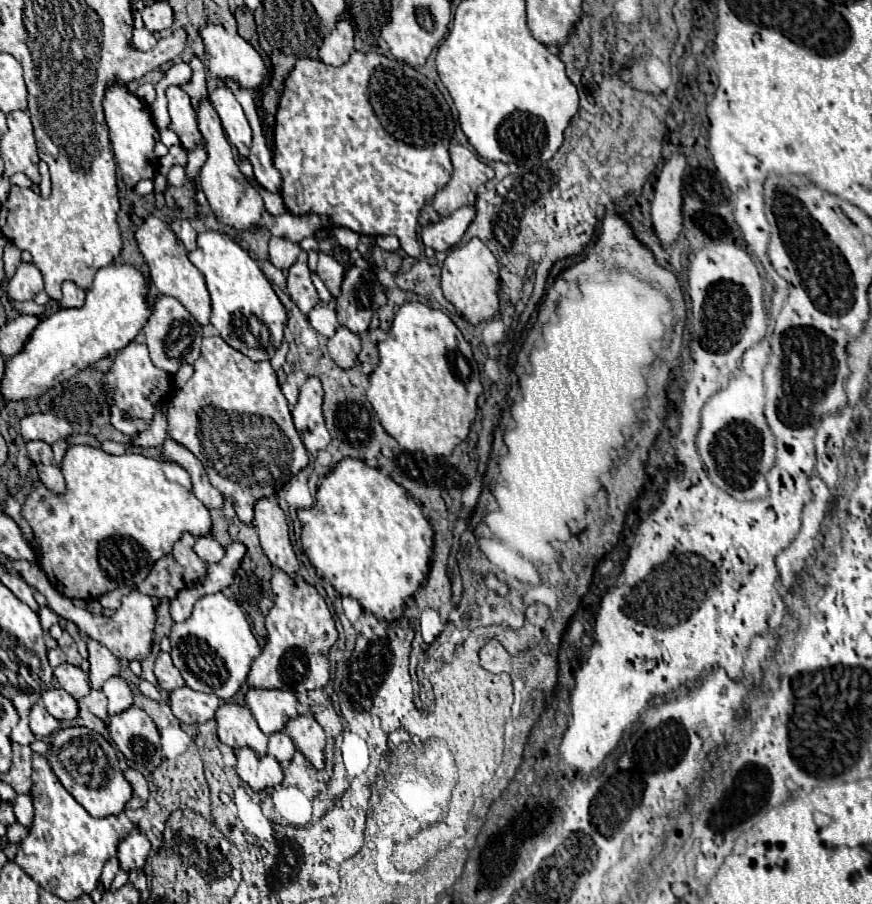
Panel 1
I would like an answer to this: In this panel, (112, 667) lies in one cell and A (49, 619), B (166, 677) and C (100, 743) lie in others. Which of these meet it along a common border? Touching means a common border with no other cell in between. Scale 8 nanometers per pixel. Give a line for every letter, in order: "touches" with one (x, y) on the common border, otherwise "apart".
A: apart
B: apart
C: apart

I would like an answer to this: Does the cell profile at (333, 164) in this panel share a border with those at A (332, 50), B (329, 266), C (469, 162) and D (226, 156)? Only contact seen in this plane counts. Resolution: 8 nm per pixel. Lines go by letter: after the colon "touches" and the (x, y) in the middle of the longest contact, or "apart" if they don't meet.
A: touches (335, 65)
B: apart
C: touches (450, 176)
D: apart

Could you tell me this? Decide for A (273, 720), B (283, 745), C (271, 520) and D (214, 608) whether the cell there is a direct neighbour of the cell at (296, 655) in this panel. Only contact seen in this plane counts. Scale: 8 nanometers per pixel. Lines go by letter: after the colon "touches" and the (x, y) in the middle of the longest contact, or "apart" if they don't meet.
A: touches (271, 688)
B: apart
C: touches (284, 572)
D: touches (250, 666)

